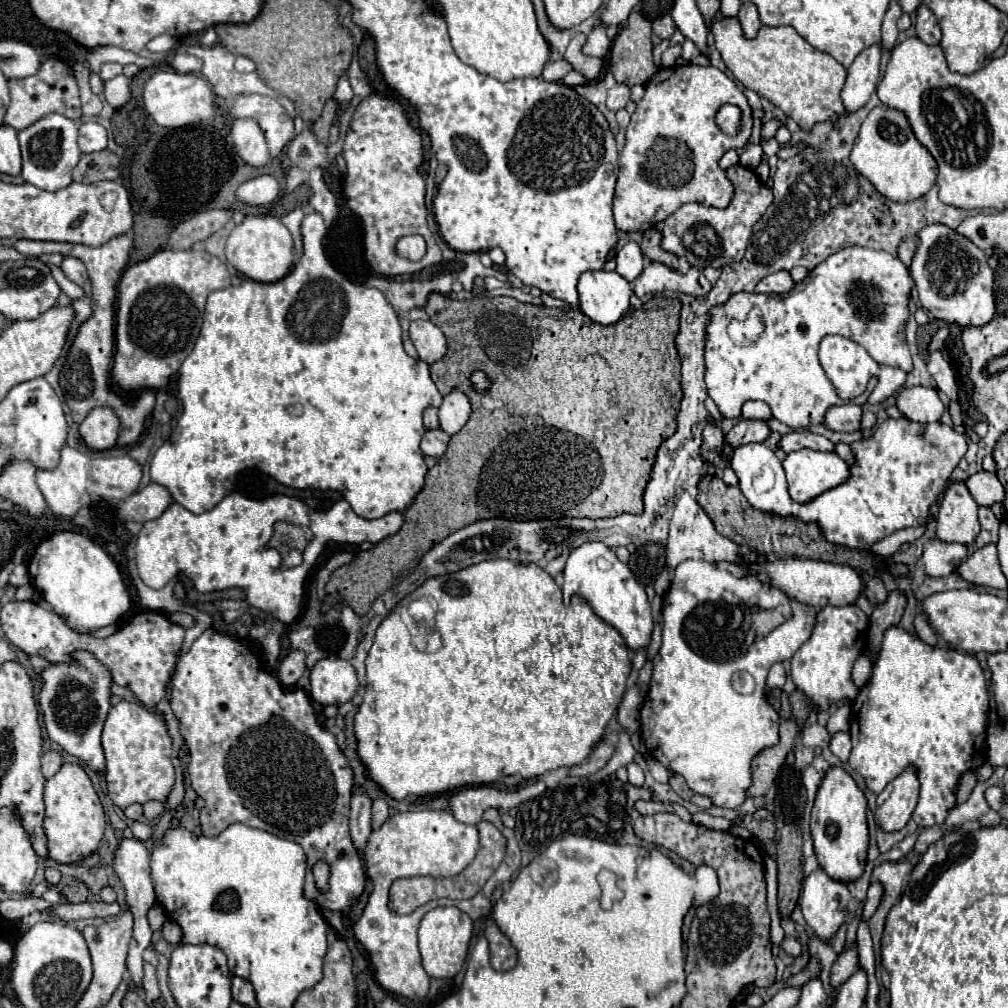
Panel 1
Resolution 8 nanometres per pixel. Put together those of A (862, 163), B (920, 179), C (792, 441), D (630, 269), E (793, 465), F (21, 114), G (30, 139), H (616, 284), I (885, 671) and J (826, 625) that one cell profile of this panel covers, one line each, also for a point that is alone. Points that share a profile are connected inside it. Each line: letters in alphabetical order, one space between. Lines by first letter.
A B
C
D
E
F
G
H
I
J

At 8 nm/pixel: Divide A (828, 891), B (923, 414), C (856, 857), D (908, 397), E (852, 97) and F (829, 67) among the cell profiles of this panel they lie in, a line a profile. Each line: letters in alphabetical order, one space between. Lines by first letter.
A
B D
C
E
F

